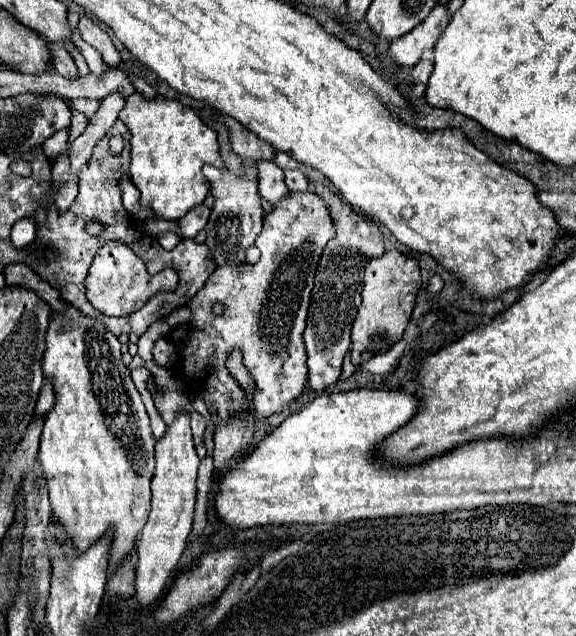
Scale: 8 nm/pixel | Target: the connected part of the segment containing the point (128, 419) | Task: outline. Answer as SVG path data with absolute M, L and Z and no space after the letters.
M66 306L64 312L52 312L50 314L50 324L48 324L48 330L46 330L46 352L42 356L42 372L44 372L44 378L52 382L54 396L56 396L54 406L46 412L46 418L44 418L42 436L40 436L40 454L38 454L40 462L44 466L44 474L46 474L52 516L60 524L62 532L66 532L72 538L72 542L78 550L86 550L92 542L96 542L96 538L104 536L104 532L114 530L114 542L112 542L112 548L110 548L110 568L116 568L134 550L136 536L144 528L148 512L150 512L150 480L152 480L152 472L154 472L154 436L152 436L152 428L150 428L150 418L144 410L144 404L142 404L142 398L140 398L138 390L134 388L134 382L130 378L130 370L122 364L118 338L110 330L106 330L106 326L100 320L84 316L74 306Z

